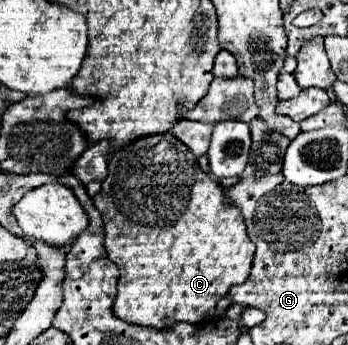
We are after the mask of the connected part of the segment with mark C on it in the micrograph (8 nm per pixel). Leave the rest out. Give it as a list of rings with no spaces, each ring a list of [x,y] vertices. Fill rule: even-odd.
[[[172,132],[168,134],[152,134],[144,138],[136,138],[124,148],[118,148],[110,160],[108,160],[108,176],[102,182],[100,194],[94,196],[94,206],[100,210],[102,218],[106,218],[104,226],[104,246],[108,252],[108,258],[118,264],[120,278],[118,278],[118,296],[114,302],[114,314],[130,324],[140,326],[152,326],[152,328],[170,328],[172,322],[190,322],[190,324],[202,324],[215,317],[216,302],[230,290],[232,284],[242,284],[252,268],[252,256],[254,256],[254,244],[250,242],[244,226],[244,218],[236,206],[232,206],[226,200],[224,188],[210,178],[210,174],[202,172],[198,166],[198,158],[184,146]]]

